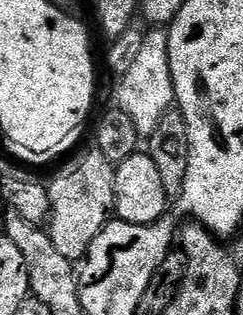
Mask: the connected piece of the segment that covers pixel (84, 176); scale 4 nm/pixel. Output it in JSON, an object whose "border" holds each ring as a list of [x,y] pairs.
{"border":[[[98,148],[91,151],[68,174],[55,178],[47,186],[51,201],[49,233],[57,252],[65,260],[79,264],[84,261],[97,236],[101,236],[115,212],[115,168]]]}

